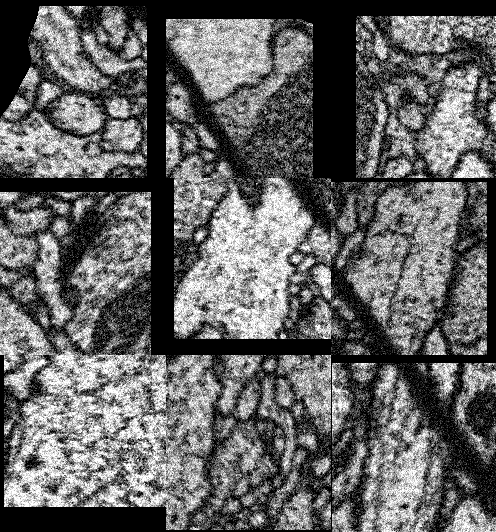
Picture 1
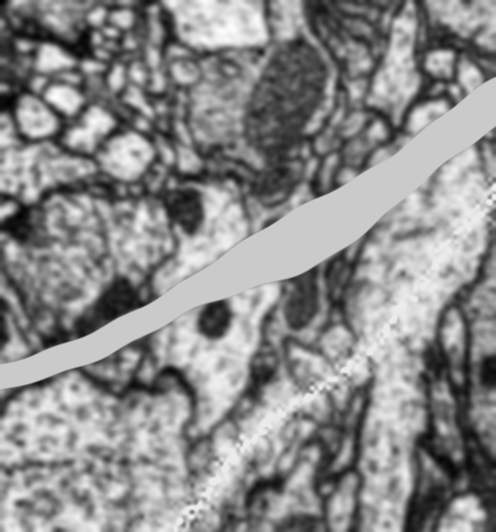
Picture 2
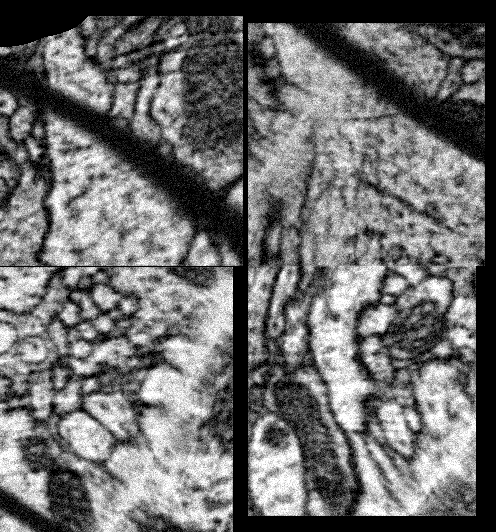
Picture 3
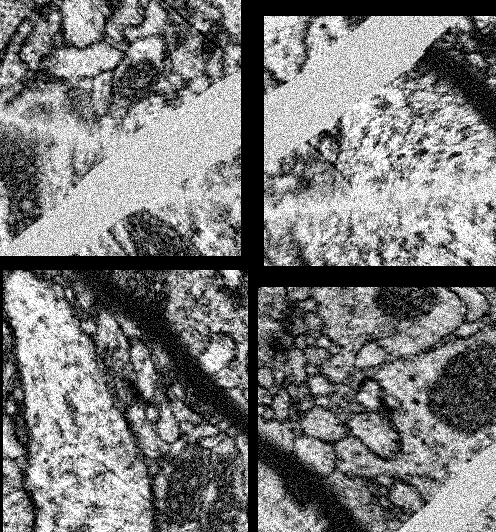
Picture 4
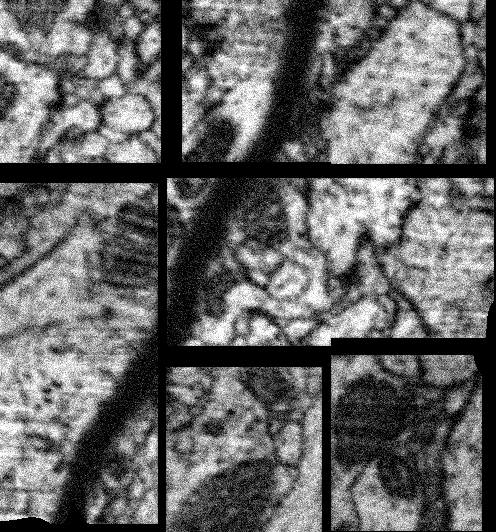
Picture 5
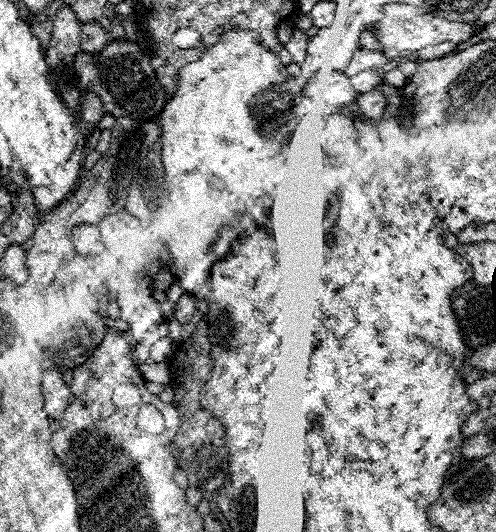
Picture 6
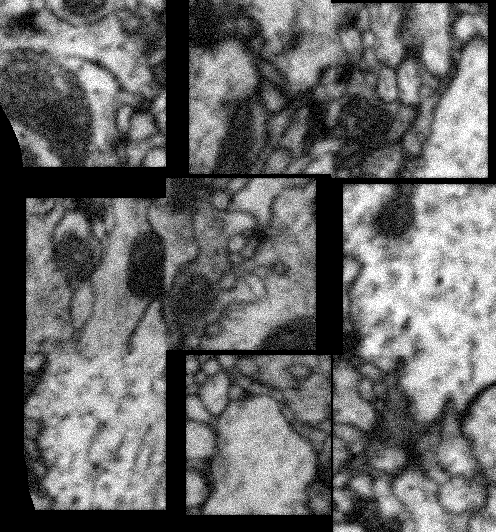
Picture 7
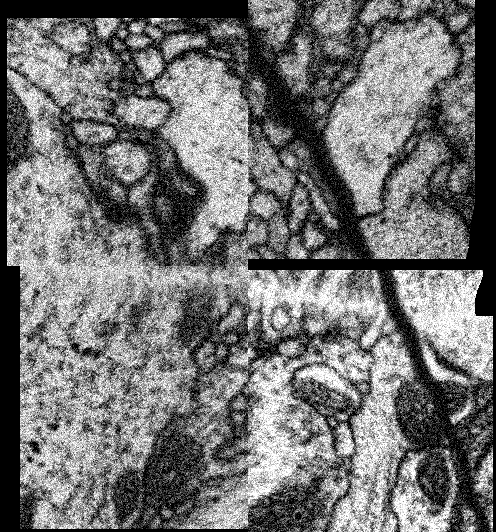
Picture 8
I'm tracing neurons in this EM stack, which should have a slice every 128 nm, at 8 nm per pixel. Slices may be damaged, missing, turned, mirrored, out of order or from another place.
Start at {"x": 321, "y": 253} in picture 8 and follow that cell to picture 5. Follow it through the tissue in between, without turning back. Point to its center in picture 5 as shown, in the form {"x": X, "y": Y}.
{"x": 292, "y": 279}

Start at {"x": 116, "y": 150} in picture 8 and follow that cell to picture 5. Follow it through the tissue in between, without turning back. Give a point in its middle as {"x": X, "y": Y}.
{"x": 137, "y": 158}

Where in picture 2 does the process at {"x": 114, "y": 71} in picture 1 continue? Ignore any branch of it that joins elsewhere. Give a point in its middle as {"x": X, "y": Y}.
{"x": 90, "y": 65}

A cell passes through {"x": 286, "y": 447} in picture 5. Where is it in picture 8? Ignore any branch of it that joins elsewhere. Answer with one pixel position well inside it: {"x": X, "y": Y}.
{"x": 345, "y": 446}

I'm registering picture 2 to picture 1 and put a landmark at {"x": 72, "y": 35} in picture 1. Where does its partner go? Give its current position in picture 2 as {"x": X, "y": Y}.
{"x": 13, "y": 35}

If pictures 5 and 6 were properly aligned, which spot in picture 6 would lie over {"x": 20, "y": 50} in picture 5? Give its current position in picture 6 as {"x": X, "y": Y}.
{"x": 460, "y": 44}

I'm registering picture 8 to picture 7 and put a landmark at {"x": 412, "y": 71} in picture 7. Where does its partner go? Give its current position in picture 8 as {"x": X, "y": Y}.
{"x": 301, "y": 78}

